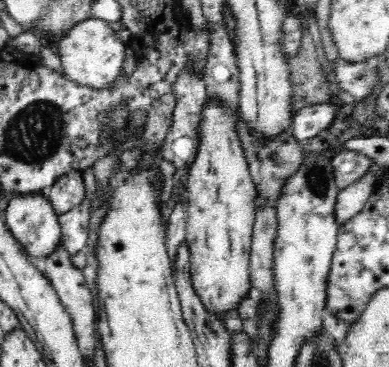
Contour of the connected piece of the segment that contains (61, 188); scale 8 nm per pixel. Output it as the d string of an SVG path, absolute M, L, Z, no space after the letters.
M73 169L70 173L57 177L53 185L42 189L42 193L45 198L49 198L57 215L71 211L85 198L83 171Z

